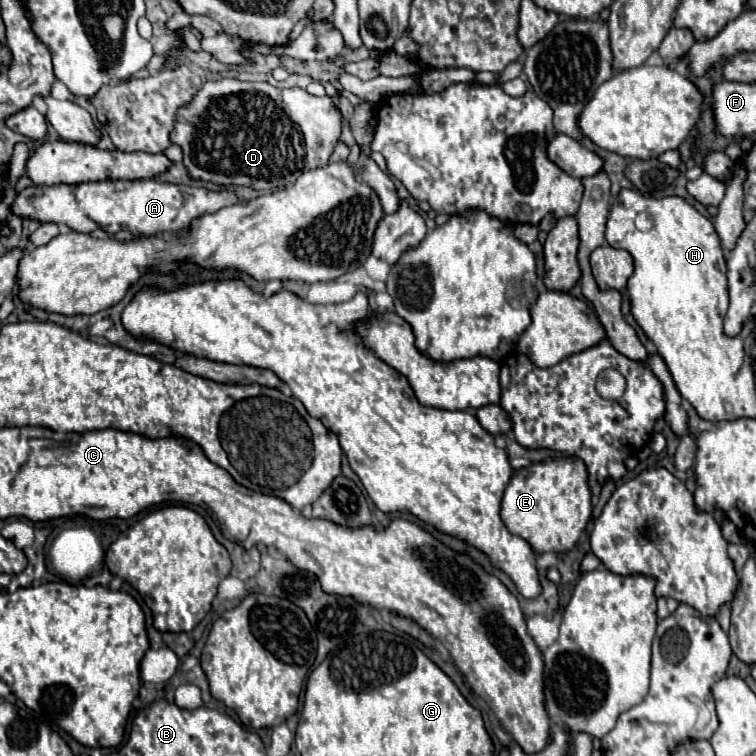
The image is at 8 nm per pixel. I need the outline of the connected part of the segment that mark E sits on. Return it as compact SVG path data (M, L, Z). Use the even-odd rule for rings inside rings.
M556 458L550 462L534 462L512 474L502 500L504 526L524 538L538 554L566 552L584 532L590 514L588 472L580 458Z

